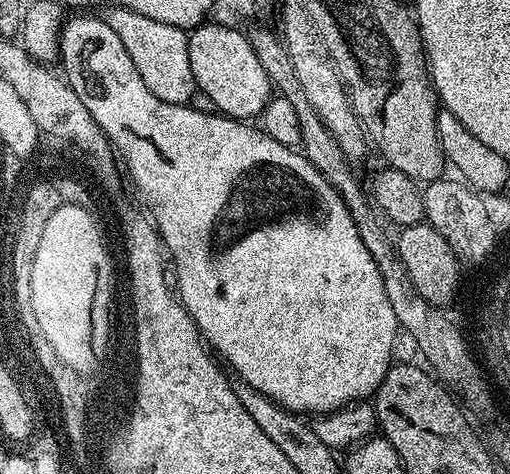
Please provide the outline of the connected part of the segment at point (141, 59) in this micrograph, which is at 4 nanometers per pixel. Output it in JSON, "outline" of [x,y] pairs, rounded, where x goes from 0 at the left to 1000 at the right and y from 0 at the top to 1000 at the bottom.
{"outline":[[[276,36],[249,46],[249,74],[237,78],[237,95],[253,112],[261,137],[269,137],[269,154],[276,154],[276,171],[292,179],[292,196],[316,205],[325,217],[367,222],[386,200],[378,146],[371,137],[369,68],[357,57],[324,53],[324,44],[300,44],[300,36]]]}

